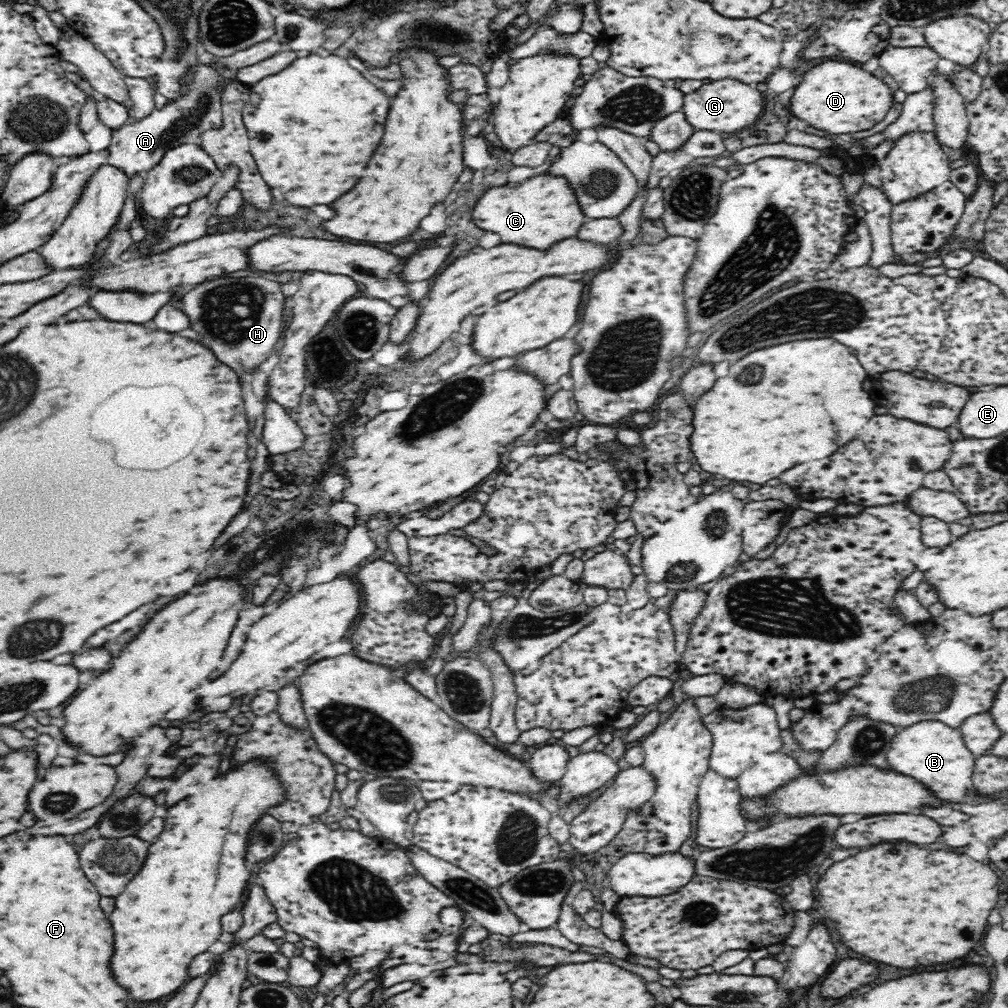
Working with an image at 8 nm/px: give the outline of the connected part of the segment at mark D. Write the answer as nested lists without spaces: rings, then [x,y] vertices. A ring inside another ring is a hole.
[[[824,62],[804,74],[804,80],[791,96],[788,110],[799,120],[806,120],[810,127],[824,130],[828,135],[848,136],[860,130],[868,130],[880,120],[894,103],[892,90],[876,76],[864,72],[858,66],[846,62]]]

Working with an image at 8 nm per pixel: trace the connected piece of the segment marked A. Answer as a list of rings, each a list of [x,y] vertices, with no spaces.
[[[200,63],[196,64],[193,71],[192,84],[181,98],[168,102],[161,110],[152,109],[146,118],[130,121],[116,130],[99,121],[85,134],[89,151],[98,153],[110,148],[109,164],[126,173],[129,182],[133,176],[144,175],[152,170],[166,156],[166,152],[174,150],[174,147],[192,144],[202,134],[223,133],[225,129],[219,89],[224,76],[213,67]]]

